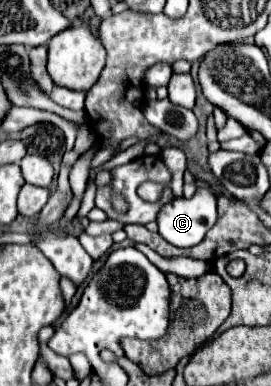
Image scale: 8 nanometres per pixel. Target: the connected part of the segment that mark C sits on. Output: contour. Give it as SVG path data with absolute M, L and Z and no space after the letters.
M198 188L192 198L182 196L164 204L156 218L158 234L180 248L200 244L218 220L216 198L218 194L212 188Z

